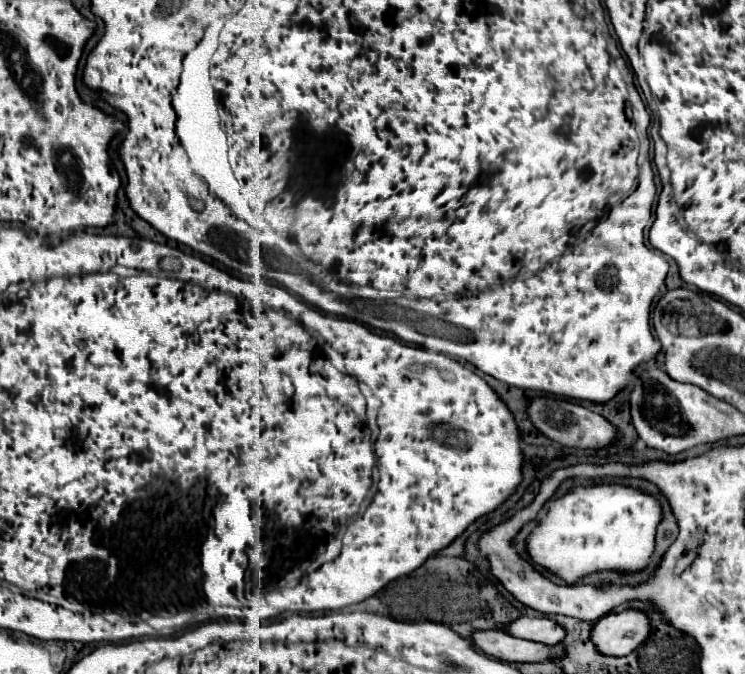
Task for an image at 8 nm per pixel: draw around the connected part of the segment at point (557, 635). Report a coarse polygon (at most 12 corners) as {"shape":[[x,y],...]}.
{"shape":[[519,617],[507,633],[539,643],[561,643],[565,629],[547,617]]}

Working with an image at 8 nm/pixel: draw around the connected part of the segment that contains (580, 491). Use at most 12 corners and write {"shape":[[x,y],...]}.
{"shape":[[621,485],[551,501],[535,563],[577,583],[649,563],[659,501]]}

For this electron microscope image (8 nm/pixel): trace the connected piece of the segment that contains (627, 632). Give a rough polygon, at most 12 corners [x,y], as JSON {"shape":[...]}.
{"shape":[[625,609],[597,621],[599,653],[623,657],[651,635],[651,619]]}

